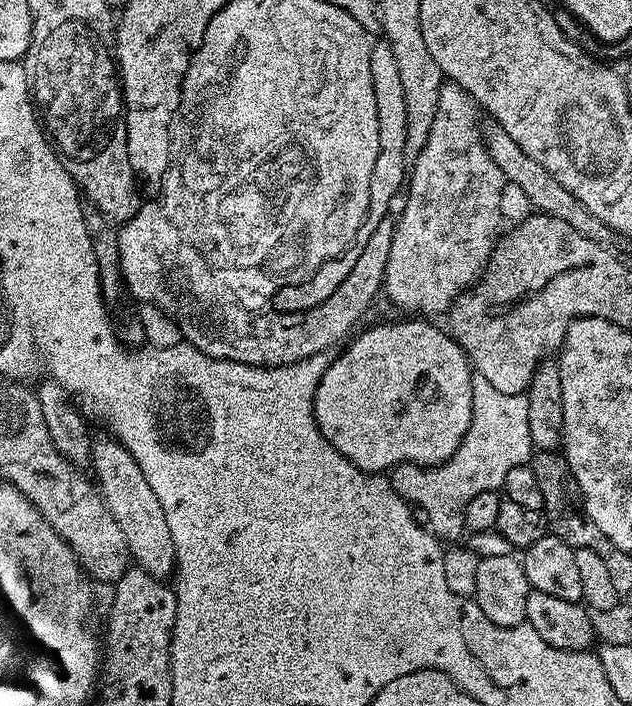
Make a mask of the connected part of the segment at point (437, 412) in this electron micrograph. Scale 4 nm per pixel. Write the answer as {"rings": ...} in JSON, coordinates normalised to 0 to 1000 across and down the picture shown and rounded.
{"rings":[[[639,450],[628,459],[595,459],[582,465],[566,476],[559,475],[549,483],[544,500],[524,517],[514,520],[509,535],[500,548],[497,558],[497,588],[500,601],[509,609],[509,615],[535,643],[541,643],[560,660],[566,660],[574,669],[592,669],[597,671],[612,670],[633,657],[663,657],[666,660],[688,660],[704,657],[709,650],[725,637],[737,609],[744,609],[744,592],[747,591],[747,530],[748,520],[736,501],[734,494],[722,486],[720,480],[707,469],[695,465],[695,458],[677,450]]]}

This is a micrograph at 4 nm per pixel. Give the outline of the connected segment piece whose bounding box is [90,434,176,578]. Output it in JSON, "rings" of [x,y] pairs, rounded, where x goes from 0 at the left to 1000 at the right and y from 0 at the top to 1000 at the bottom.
{"rings":[[[163,616],[147,622],[142,650],[144,660],[152,661],[149,680],[158,701],[199,761],[214,803],[255,819],[271,817],[278,809],[278,780],[263,741],[263,722],[256,722],[256,711],[250,711],[244,694],[237,694],[237,683],[231,683],[231,671],[225,671],[225,660],[212,654],[206,637],[176,616]]]}

